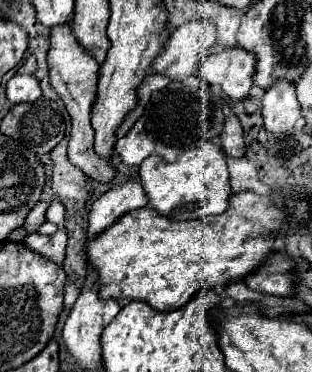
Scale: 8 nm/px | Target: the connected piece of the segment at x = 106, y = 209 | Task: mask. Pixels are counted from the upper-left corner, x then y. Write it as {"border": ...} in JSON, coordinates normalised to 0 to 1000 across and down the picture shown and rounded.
{"border":[[[401,487],[401,492],[388,492],[388,497],[362,503],[362,508],[349,508],[343,519],[330,519],[330,524],[298,546],[298,556],[292,556],[292,567],[285,567],[285,605],[279,605],[279,642],[272,642],[272,653],[279,653],[285,642],[311,637],[317,626],[330,626],[330,621],[337,621],[349,605],[362,605],[381,583],[407,578],[413,567],[452,562],[452,556],[465,556],[465,551],[471,551],[471,530],[465,530],[465,519],[458,519],[458,503],[452,503],[446,487]]]}

